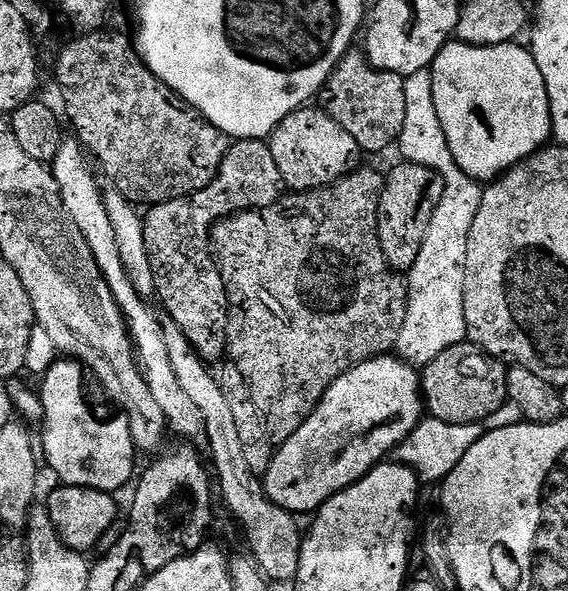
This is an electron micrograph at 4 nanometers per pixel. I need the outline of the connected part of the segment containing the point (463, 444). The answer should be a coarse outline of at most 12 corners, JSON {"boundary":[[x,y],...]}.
{"boundary":[[506,401],[480,424],[428,417],[394,449],[422,482],[444,481],[488,431],[524,421]]}

